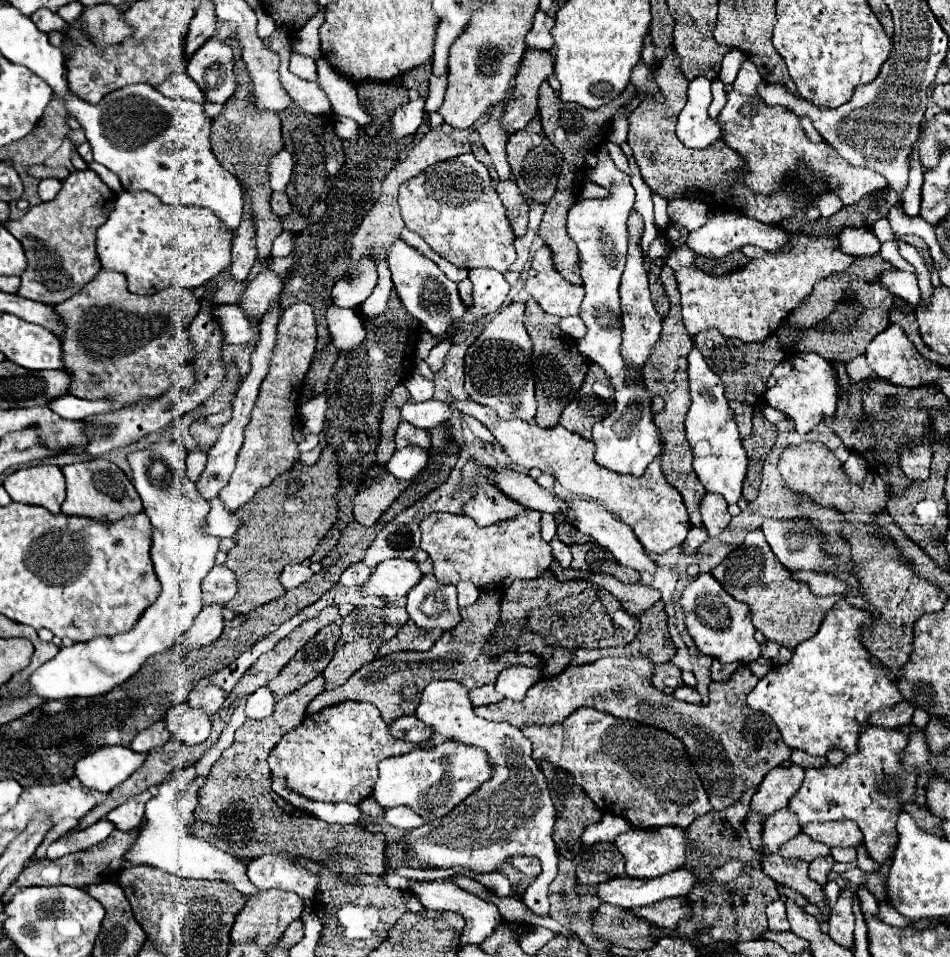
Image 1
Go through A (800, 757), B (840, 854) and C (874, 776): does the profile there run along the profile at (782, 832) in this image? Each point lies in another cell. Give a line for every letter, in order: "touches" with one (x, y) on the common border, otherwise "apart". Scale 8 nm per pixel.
A: apart
B: apart
C: touches (795, 816)

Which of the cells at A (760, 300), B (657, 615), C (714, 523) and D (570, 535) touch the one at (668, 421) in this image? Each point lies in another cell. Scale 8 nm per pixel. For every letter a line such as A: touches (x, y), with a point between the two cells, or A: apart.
A: touches (680, 299)
B: apart
C: touches (699, 509)
D: apart

